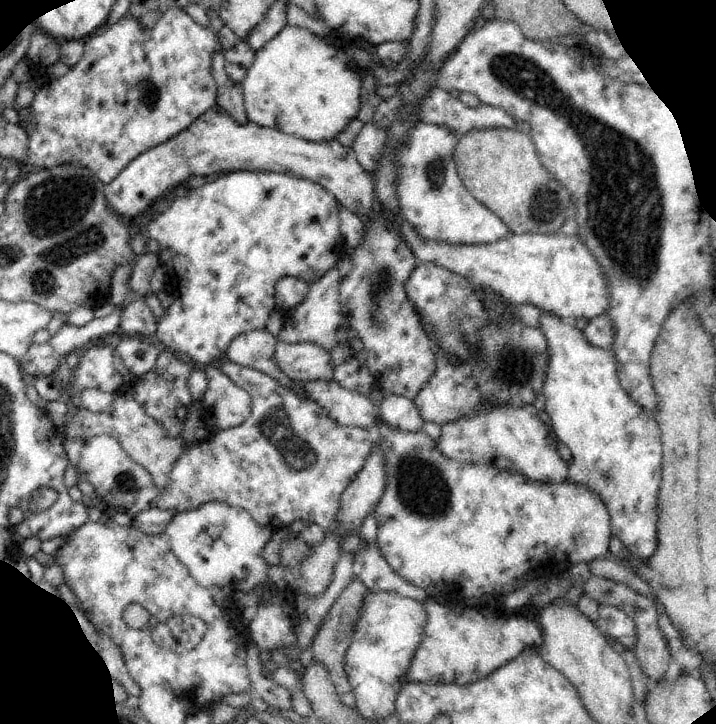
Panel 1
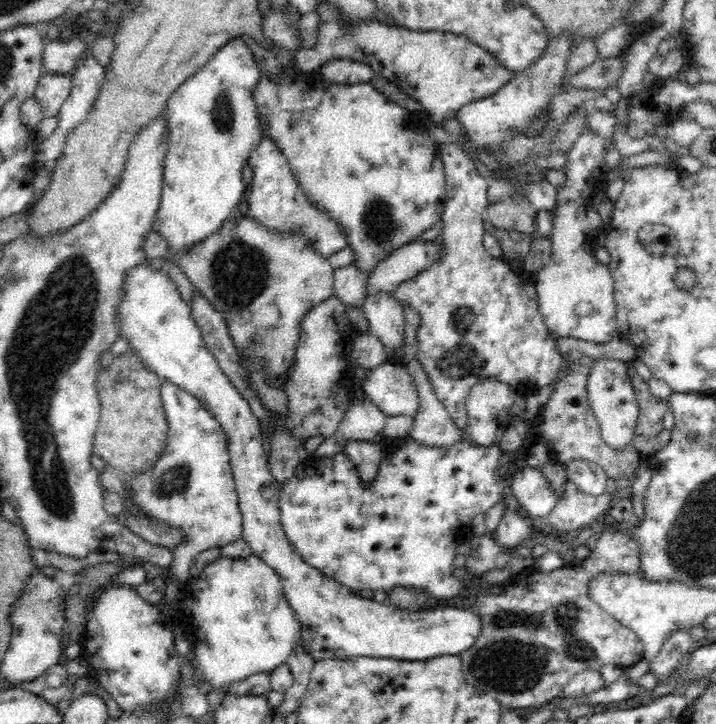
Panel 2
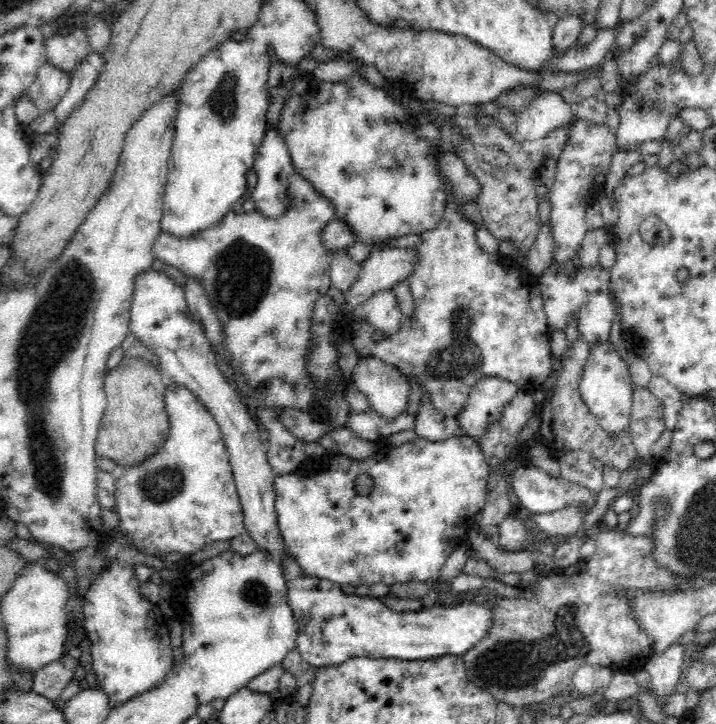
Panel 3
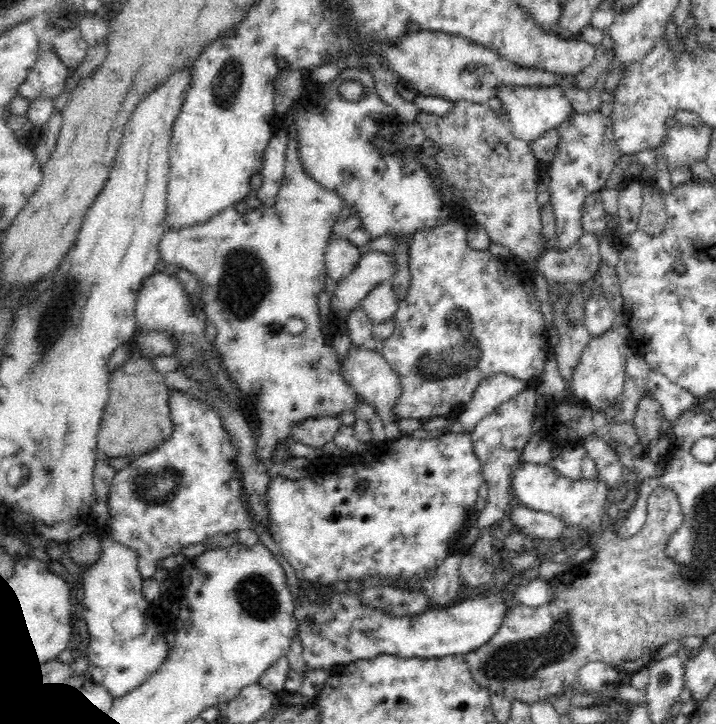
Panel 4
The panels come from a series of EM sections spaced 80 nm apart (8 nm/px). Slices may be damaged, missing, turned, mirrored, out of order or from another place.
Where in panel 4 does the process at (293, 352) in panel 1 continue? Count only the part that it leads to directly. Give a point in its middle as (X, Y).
(370, 375)

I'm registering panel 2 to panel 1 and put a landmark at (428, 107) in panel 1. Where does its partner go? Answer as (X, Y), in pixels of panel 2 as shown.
(152, 528)

